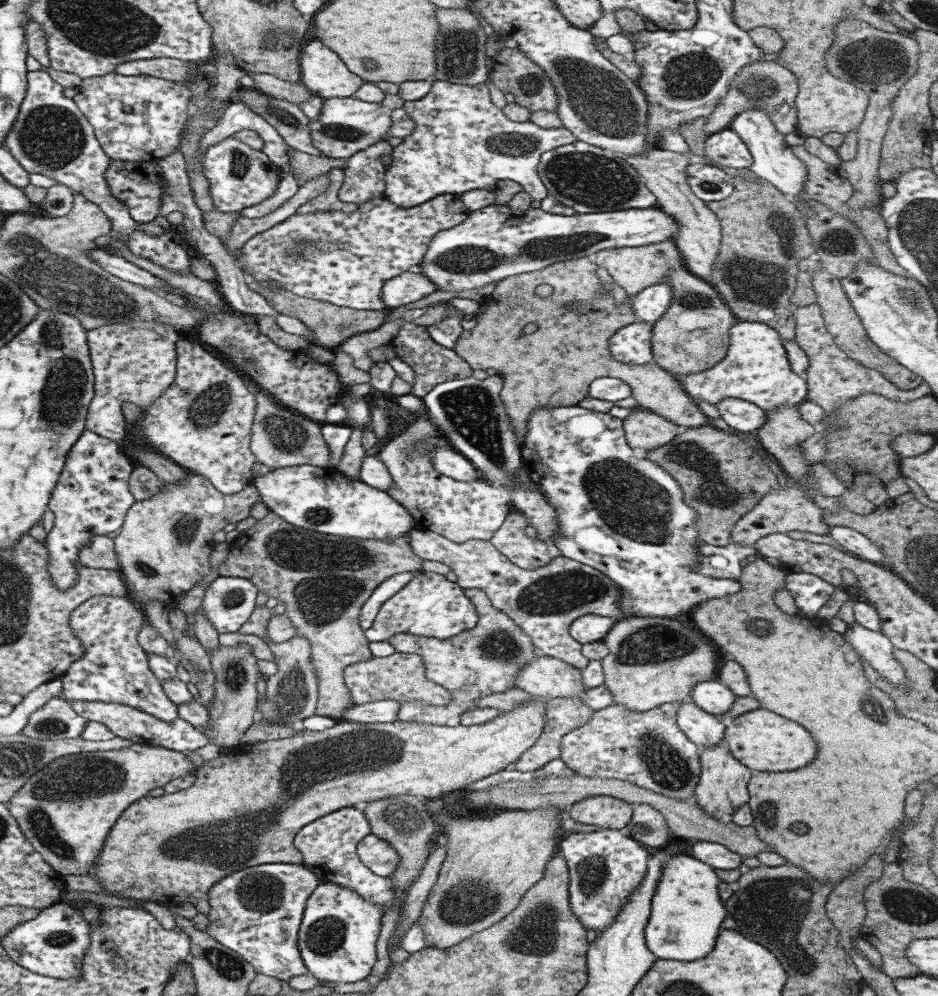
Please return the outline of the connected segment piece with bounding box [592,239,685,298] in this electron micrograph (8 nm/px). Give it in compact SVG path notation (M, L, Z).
M672 239L645 247L605 248L595 253L592 258L597 266L605 268L613 280L624 288L629 298L637 295L643 288L664 283L671 268L684 267L685 264Z

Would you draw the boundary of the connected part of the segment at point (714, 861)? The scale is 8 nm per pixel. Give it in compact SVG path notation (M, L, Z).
M685 840L688 851L697 860L713 869L734 870L742 868L744 857L717 843Z

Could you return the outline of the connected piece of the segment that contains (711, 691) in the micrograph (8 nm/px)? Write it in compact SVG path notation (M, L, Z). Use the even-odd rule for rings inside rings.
M711 680L693 686L688 699L704 712L718 716L727 713L735 698L735 694L720 680Z

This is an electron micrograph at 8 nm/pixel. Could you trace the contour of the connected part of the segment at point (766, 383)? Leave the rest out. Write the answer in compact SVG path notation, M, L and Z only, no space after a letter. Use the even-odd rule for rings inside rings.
M738 321L730 328L730 346L726 358L704 372L678 375L676 379L694 401L706 400L717 407L724 399L747 400L765 411L782 405L798 406L807 399L804 376L796 374L790 366L782 338L774 328L758 321Z

